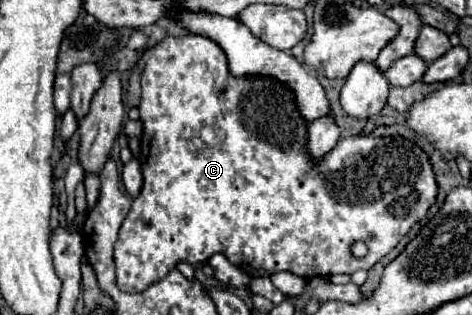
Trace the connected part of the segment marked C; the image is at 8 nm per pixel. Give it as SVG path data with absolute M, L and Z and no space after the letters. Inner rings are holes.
M167 36L157 46L149 48L145 54L145 68L141 72L141 122L143 122L143 136L141 136L141 158L147 162L141 162L143 170L143 188L141 194L133 200L133 206L119 230L119 240L115 244L115 266L117 266L117 286L123 292L143 292L147 286L163 280L171 270L177 268L179 262L197 264L209 260L213 254L221 252L225 258L247 272L251 278L255 276L269 276L281 270L293 272L301 278L315 278L315 276L333 276L335 274L353 274L355 270L363 268L369 270L375 262L379 262L387 252L391 252L403 236L411 230L411 226L419 220L423 220L429 212L429 208L435 204L439 194L439 184L435 180L433 166L429 162L429 156L423 152L421 146L415 142L403 138L403 136L351 136L341 138L337 146L331 150L333 154L333 166L313 166L309 162L307 152L307 126L301 122L301 116L297 114L297 108L293 106L293 94L285 90L277 80L273 78L233 78L227 70L227 58L223 50L209 38L203 36ZM185 128L193 130L193 136L185 138L181 132ZM355 242L365 242L369 248L369 254L365 258L355 258L351 253L351 246Z

